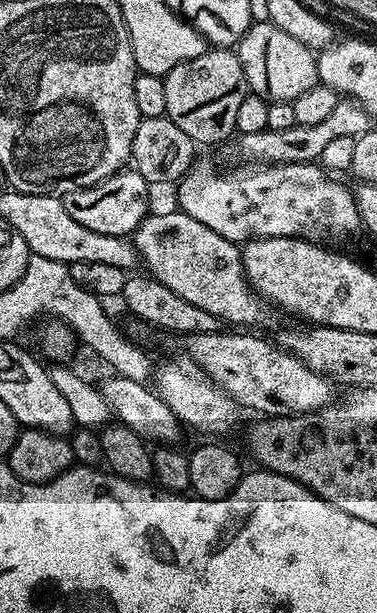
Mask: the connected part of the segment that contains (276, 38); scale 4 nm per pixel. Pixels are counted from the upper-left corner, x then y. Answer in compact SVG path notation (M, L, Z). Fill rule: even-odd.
M269 22L261 23L251 23L236 45L249 91L255 96L263 96L267 102L300 98L304 90L318 83L315 53L308 46L296 42L296 38L284 34L284 30L280 30L276 25Z

